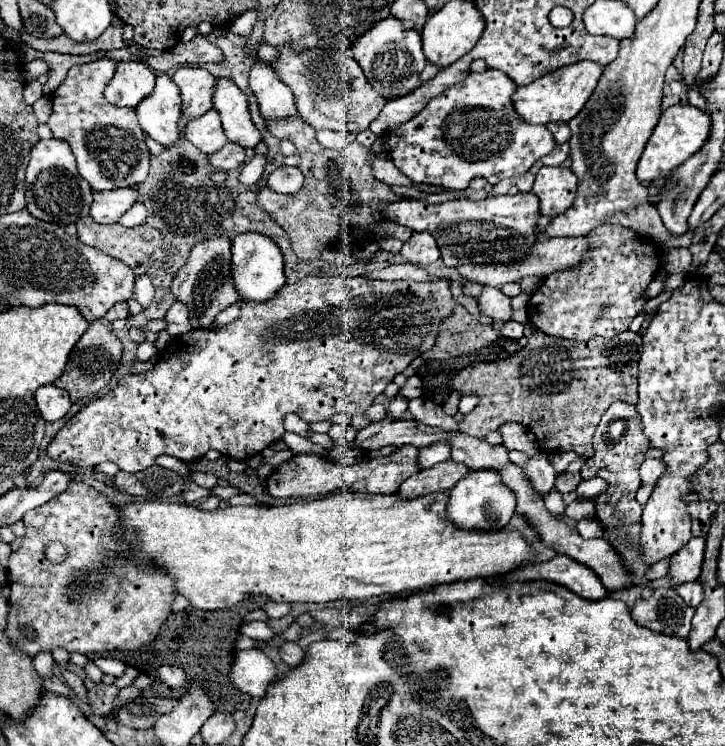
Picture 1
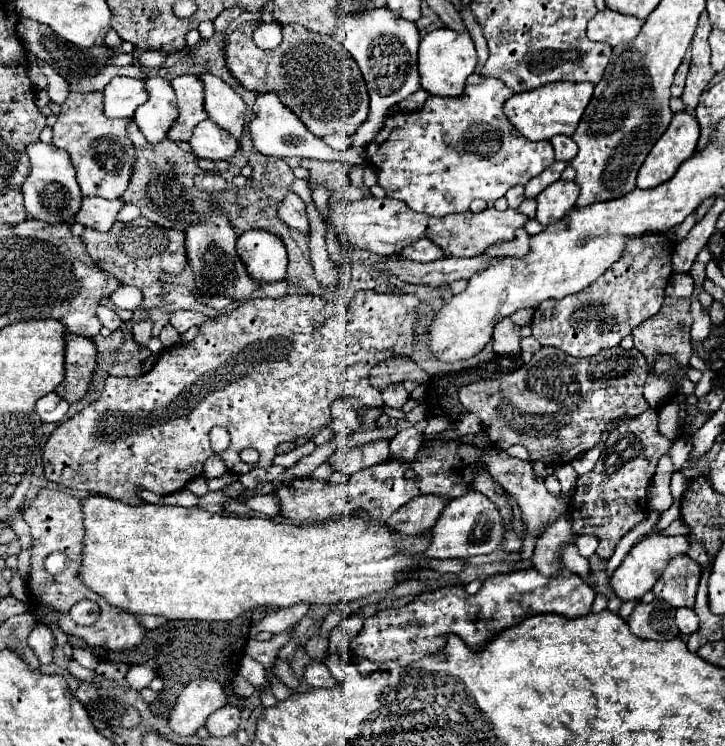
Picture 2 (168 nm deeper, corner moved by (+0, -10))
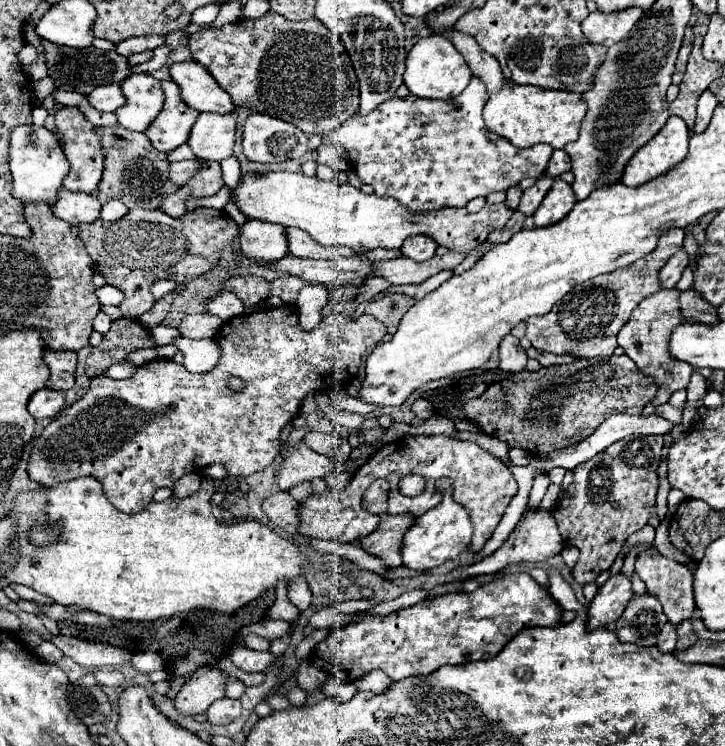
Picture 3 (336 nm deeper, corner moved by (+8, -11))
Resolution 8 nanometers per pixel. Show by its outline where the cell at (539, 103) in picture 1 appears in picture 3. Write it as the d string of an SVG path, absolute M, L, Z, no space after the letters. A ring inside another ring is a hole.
M454 27L442 29L440 35L452 41L454 47L458 47L458 51L468 61L472 73L484 81L488 89L488 103L484 105L484 121L490 131L512 141L512 145L516 147L532 147L536 143L548 143L554 149L562 149L566 143L578 139L580 121L586 115L586 103L580 93L570 93L564 89L542 89L532 85L516 85L502 77L498 61L492 59L492 55L484 53L478 47L476 39L472 39L470 35L460 33Z

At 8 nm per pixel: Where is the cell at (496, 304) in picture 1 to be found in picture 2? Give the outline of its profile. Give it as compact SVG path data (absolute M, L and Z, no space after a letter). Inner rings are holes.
M504 318L496 324L492 344L494 344L494 350L498 354L516 354L516 356L520 356L522 354L520 340L522 340L520 328L514 326L510 318Z

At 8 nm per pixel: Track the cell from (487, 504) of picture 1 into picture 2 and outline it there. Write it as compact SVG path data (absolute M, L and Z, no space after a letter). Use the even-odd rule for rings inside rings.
M468 490L464 496L454 498L450 504L444 506L442 514L438 516L432 528L432 540L426 548L426 556L438 560L446 560L446 558L466 560L476 554L494 552L496 548L500 548L502 540L504 540L504 520L498 508L482 492Z

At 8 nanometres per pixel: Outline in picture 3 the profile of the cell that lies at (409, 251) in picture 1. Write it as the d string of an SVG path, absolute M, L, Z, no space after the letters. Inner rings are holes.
M414 235L414 237L408 237L402 245L402 255L408 257L408 259L414 259L414 261L428 261L434 257L434 251L436 251L436 243L434 239L426 237L426 235Z

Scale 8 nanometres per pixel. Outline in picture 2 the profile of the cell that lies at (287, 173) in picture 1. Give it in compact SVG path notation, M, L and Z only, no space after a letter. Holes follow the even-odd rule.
M288 192L288 196L284 198L278 212L280 212L280 218L284 224L288 224L290 228L294 228L302 234L310 234L310 226L308 226L308 218L306 218L306 204L300 200L300 196L296 192Z

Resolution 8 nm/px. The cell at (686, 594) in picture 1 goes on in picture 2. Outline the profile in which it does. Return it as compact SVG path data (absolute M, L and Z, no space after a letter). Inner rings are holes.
M678 608L676 610L676 626L682 636L690 636L698 628L698 616L692 608Z

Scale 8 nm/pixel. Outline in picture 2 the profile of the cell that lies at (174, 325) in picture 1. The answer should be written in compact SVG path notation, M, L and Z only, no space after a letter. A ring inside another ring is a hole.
M180 310L180 312L174 312L172 318L170 318L170 324L180 332L184 334L186 330L194 328L194 326L200 326L206 322L206 314L200 314L200 312L192 312L192 310Z

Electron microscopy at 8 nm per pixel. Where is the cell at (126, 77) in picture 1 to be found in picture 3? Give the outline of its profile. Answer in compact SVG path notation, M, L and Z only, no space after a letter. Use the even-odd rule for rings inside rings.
M110 83L110 85L102 85L102 87L96 87L90 95L88 95L88 101L94 109L102 111L102 113L114 113L118 111L122 105L126 105L126 99L124 99L124 93L122 93L122 87L118 83Z

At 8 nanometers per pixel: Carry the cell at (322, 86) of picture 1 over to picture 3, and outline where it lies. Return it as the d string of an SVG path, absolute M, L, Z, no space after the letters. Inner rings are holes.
M268 11L256 21L242 19L218 29L202 29L188 37L188 47L194 55L194 61L210 71L216 83L232 97L234 105L250 107L252 111L284 119L302 129L306 135L326 135L358 113L358 79L350 57L340 39L330 35L330 31L316 19L288 21Z

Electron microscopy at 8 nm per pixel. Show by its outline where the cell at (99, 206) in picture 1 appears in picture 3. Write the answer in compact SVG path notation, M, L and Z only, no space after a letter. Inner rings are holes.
M64 187L58 191L58 201L52 205L56 217L68 221L70 225L94 223L96 219L100 219L100 209L102 203L94 195L74 193Z

